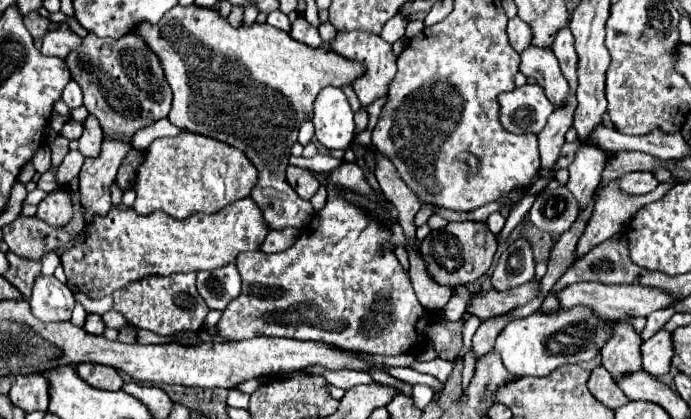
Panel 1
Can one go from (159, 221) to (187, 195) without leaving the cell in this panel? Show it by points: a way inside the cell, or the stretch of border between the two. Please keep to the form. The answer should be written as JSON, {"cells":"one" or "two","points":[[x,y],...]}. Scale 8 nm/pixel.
{"cells":"two","points":[[132,208],[140,215],[151,214],[155,210],[164,210],[177,220],[186,220],[194,215],[211,215],[225,208]]}

